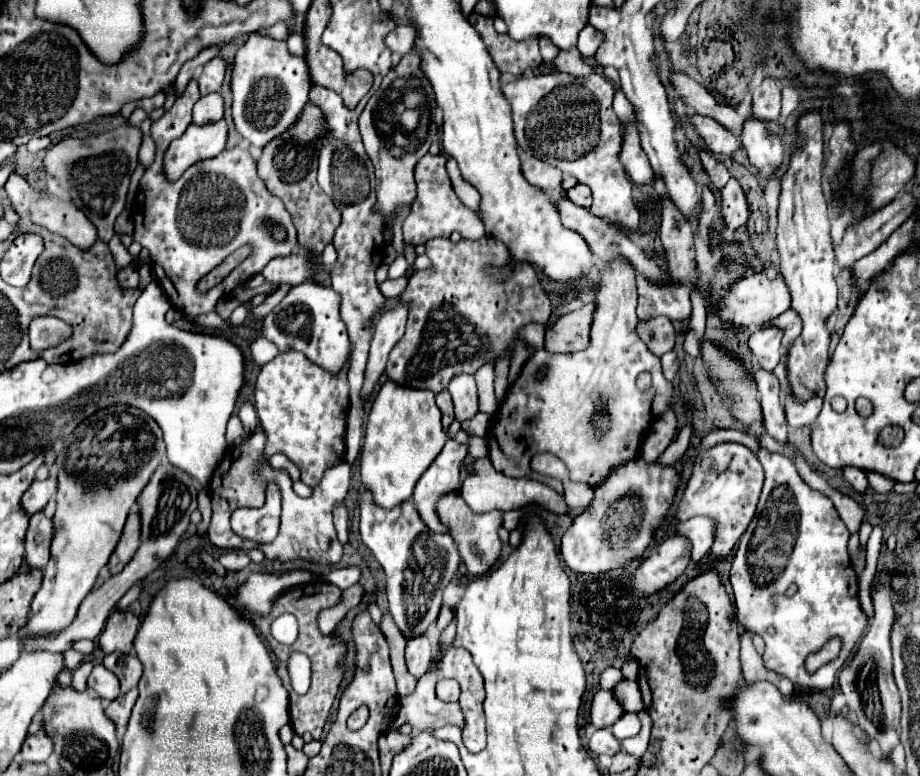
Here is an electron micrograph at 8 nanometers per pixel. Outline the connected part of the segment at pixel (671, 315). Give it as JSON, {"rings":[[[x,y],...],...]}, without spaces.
{"rings":[[[636,277],[638,285],[638,317],[640,321],[648,321],[650,317],[664,315],[670,321],[680,321],[690,317],[690,291],[684,285],[672,283],[670,287],[656,287],[644,281],[644,277]]]}

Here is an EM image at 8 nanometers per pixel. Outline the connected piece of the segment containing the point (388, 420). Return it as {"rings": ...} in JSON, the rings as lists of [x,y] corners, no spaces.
{"rings":[[[390,379],[380,387],[366,423],[366,437],[360,459],[362,485],[374,493],[374,501],[392,509],[410,499],[416,481],[438,457],[448,435],[442,429],[442,413],[434,403],[434,393],[428,389],[410,389],[396,385]]]}

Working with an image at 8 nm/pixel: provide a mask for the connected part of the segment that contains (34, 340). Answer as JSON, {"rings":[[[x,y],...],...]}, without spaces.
{"rings":[[[34,317],[28,327],[30,337],[30,349],[42,351],[60,345],[72,335],[72,325],[68,325],[62,319],[56,317]]]}

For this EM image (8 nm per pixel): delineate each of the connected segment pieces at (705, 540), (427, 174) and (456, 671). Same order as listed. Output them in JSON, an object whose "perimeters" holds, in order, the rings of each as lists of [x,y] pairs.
{"perimeters":[[[[692,517],[678,525],[678,533],[692,541],[692,561],[700,561],[710,551],[716,529],[718,525],[712,517]]],[[[424,155],[414,169],[418,195],[412,203],[410,215],[404,221],[404,241],[410,245],[424,245],[434,237],[450,237],[452,231],[458,231],[466,239],[480,239],[486,235],[482,221],[478,221],[478,215],[456,197],[444,165],[444,155]]],[[[462,647],[447,650],[439,668],[440,676],[456,679],[462,687],[460,707],[466,717],[466,727],[462,731],[464,745],[468,751],[484,749],[486,741],[486,717],[484,717],[484,679],[474,664],[470,653]]]]}

